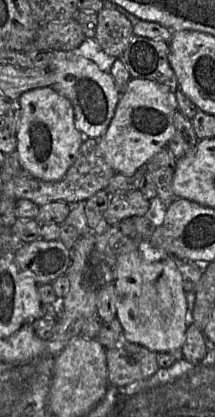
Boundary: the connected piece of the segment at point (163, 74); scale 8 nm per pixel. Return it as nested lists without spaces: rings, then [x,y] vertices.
[[[134,35],[118,59],[125,64],[131,78],[155,81],[166,86],[171,94],[179,89],[177,77],[169,62],[169,42]]]

